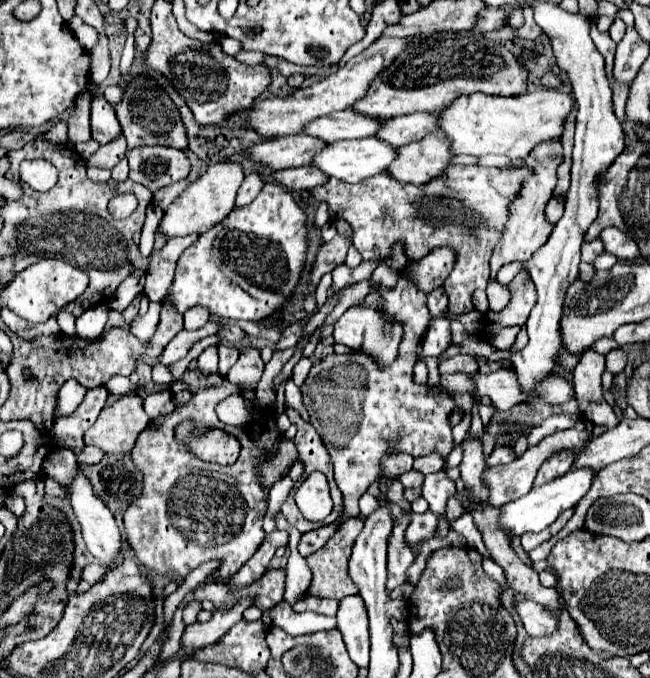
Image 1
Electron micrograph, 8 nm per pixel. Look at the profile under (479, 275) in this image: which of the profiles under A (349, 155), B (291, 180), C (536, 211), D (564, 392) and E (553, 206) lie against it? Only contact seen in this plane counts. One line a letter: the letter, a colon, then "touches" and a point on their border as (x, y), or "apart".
A: touches (357, 182)
B: touches (320, 184)
C: touches (509, 216)
D: apart
E: apart

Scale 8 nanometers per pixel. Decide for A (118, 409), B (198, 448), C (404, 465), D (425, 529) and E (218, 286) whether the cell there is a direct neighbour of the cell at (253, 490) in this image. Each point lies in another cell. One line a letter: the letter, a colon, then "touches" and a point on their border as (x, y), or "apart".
A: touches (138, 435)
B: touches (216, 462)
C: apart
D: apart
E: apart

